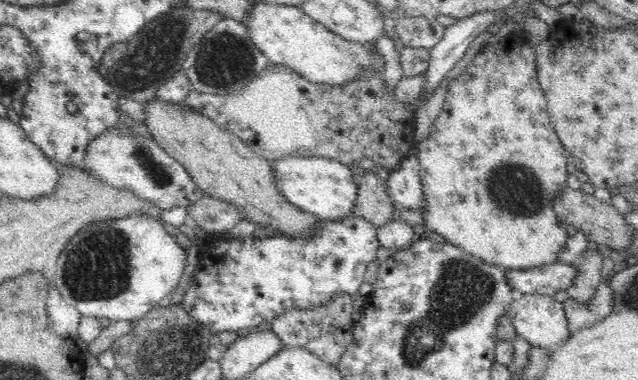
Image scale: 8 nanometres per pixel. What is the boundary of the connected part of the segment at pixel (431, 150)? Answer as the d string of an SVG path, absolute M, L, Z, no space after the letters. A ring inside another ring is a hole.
M505 42L505 47L502 50L487 50L487 46L482 46L480 53L461 71L460 75L450 82L445 94L443 109L433 122L428 136L421 141L416 141L418 150L416 158L420 164L419 173L424 197L423 206L418 212L423 215L425 226L445 237L448 243L464 249L467 253L481 258L488 264L523 271L530 267L556 263L561 248L572 234L571 228L559 218L553 209L553 198L561 193L564 187L568 187L566 179L569 174L566 167L569 161L565 146L556 136L556 131L547 112L547 99L536 74L537 53L535 48L529 44L522 44L522 50L509 50L509 46L508 42Z

